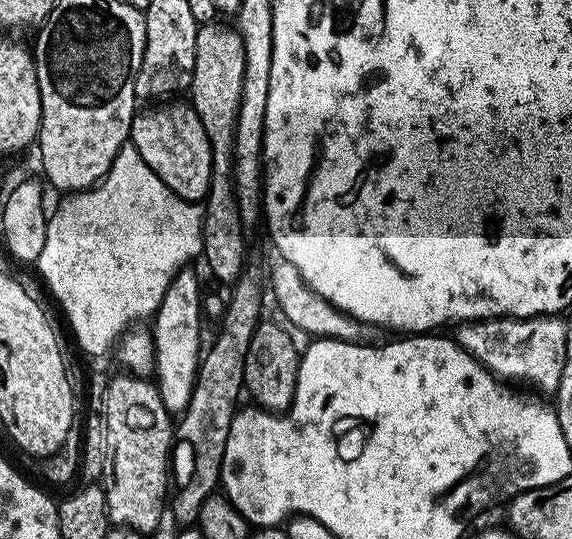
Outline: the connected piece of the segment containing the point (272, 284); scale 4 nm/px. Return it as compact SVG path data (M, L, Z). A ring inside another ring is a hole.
M282 259L276 260L269 277L269 293L275 296L275 305L282 317L289 319L297 327L303 328L313 339L330 339L333 341L353 341L356 343L371 343L376 340L377 330L373 325L364 325L362 321L355 321L347 313L341 312L333 303L321 299L317 291L313 291L301 279L297 267L293 263Z

